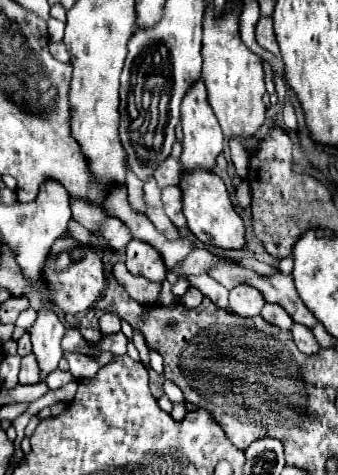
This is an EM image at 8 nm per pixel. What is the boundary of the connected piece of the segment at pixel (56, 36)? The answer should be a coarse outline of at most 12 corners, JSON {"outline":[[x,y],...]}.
{"outline":[[53,18],[49,24],[49,38],[61,42],[65,24]]}

